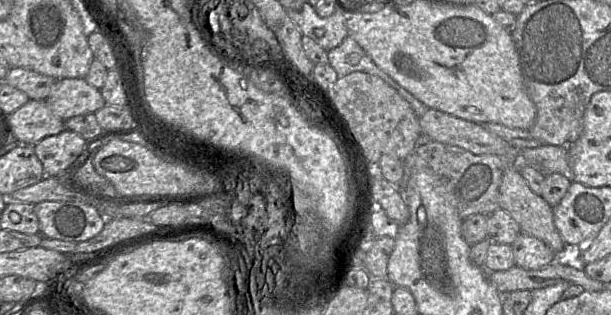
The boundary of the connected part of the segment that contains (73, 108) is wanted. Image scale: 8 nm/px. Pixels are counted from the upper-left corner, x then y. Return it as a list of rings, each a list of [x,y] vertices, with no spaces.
[[[84,78],[57,79],[46,102],[62,120],[95,113],[106,104],[100,89],[87,83]]]

